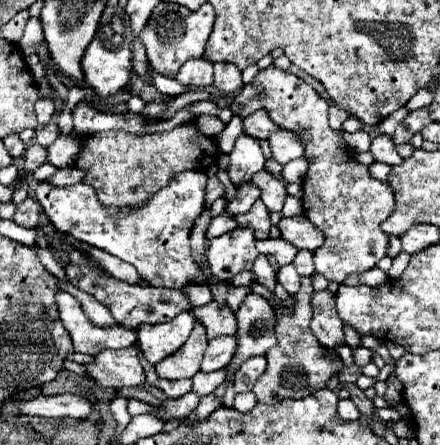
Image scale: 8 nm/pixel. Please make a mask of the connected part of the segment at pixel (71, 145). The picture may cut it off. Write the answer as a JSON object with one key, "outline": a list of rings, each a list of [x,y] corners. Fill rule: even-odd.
{"outline":[[[78,132],[70,134],[60,134],[58,140],[48,148],[48,162],[52,162],[58,168],[70,166],[76,162],[78,152],[80,152],[80,140]]]}

